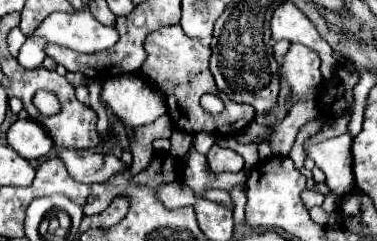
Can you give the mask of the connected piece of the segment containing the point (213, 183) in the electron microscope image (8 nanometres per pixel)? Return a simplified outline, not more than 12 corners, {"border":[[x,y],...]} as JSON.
{"border":[[191,143],[183,182],[196,198],[208,189],[228,191],[246,184],[244,171],[211,172]]}

